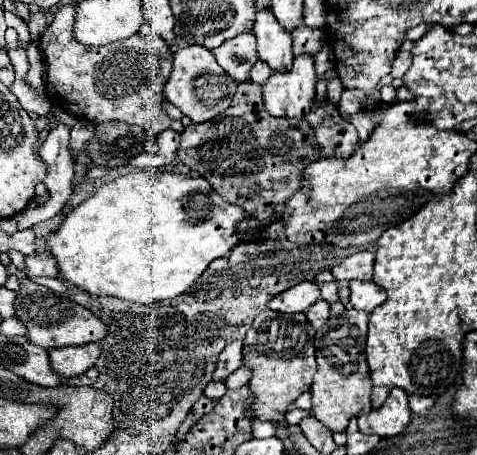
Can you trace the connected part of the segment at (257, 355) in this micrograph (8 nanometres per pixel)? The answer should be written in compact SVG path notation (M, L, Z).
M265 309L253 319L243 345L243 363L249 365L253 371L253 377L249 381L253 391L249 417L287 425L285 413L289 405L301 393L309 391L313 383L313 375L317 371L313 337L315 337L315 329L307 321L305 313L283 315Z

